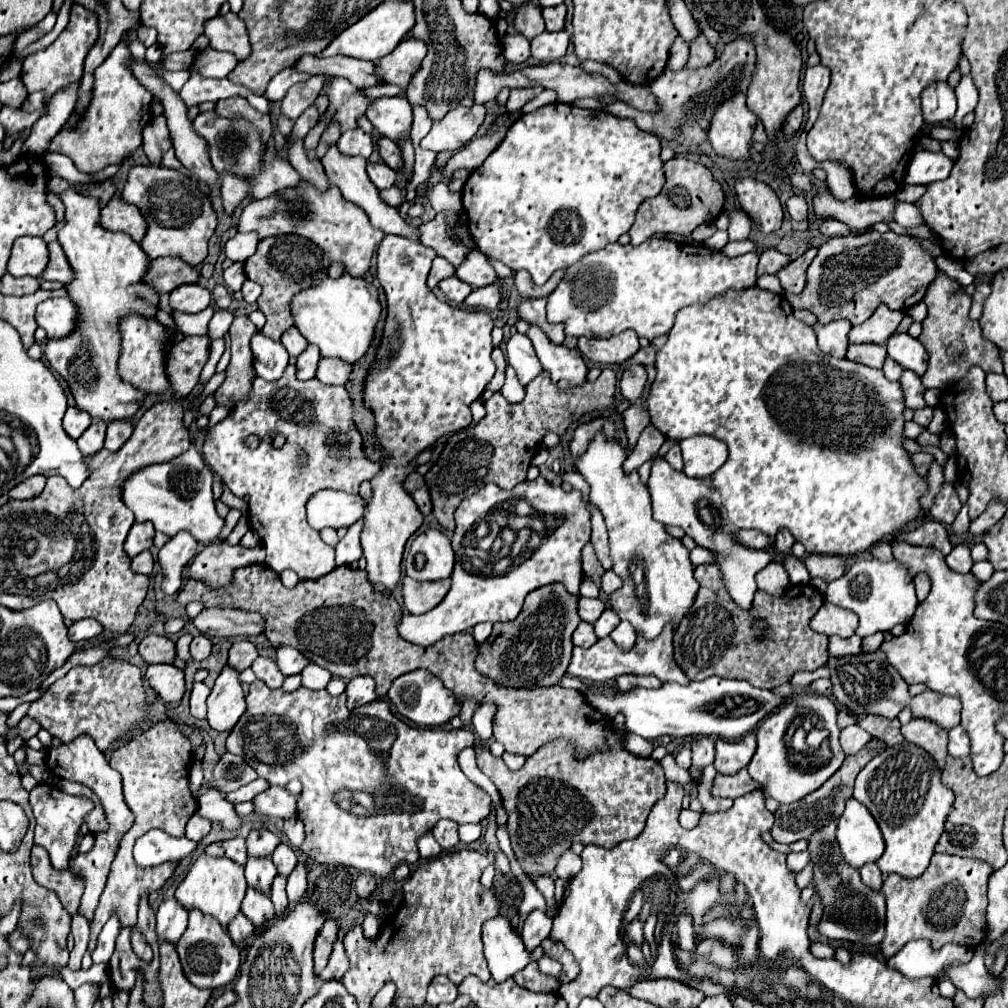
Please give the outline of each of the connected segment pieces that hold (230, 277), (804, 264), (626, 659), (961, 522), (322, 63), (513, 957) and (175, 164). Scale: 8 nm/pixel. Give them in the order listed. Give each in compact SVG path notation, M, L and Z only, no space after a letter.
M234 262L228 269L223 272L225 285L232 291L236 292L241 289L246 279L244 275L244 262Z
M807 249L801 257L793 259L787 267L783 267L777 277L781 281L781 287L787 293L801 293L805 289L805 277L807 277L807 267L811 265L813 257L817 255L817 249Z
M667 627L653 641L647 641L647 639L639 637L635 647L631 651L627 651L627 653L619 651L609 637L607 639L599 639L589 649L573 647L573 659L571 659L571 665L569 665L567 673L571 673L573 677L579 677L579 679L585 679L585 681L593 681L593 683L607 683L607 681L613 681L613 679L617 679L621 675L653 675L653 677L657 677L661 681L675 681L675 683L687 685L691 681L689 681L689 677L683 673L683 669L673 659L671 637L673 637L671 627Z
M967 505L961 507L959 515L955 517L955 523L951 523L953 533L965 533L969 529L969 515L967 515Z
M303 55L295 61L293 69L299 73L309 73L309 75L327 75L327 77L345 77L349 79L355 87L367 89L377 85L377 75L375 75L375 63L363 61L363 59L353 59L345 55L337 57L317 57L317 55Z
M505 917L489 919L483 925L483 945L491 977L497 983L513 977L529 961L539 961L545 955L543 947L535 947L533 951L529 951L521 935Z
M171 147L171 149L169 149L165 155L163 155L161 165L163 165L163 167L177 169L177 171L181 171L181 173L187 173L187 171L185 171L185 167L181 167L181 161L177 159L177 155L175 155L175 149L173 149L173 147Z

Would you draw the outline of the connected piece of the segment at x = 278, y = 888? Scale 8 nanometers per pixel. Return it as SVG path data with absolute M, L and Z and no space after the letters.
M277 875L271 887L271 901L275 905L275 913L277 917L283 917L285 909L287 909L287 895L285 895L285 883L287 879L283 875Z

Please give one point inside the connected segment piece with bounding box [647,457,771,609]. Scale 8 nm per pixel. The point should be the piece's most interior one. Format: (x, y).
(679, 500)

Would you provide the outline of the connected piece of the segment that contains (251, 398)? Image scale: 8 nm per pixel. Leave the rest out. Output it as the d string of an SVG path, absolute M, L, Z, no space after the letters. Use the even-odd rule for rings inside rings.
M289 365L285 369L285 375L277 383L267 383L261 377L255 379L253 391L247 395L245 401L241 401L223 421L219 421L211 429L211 437L203 445L203 457L205 463L217 473L225 485L231 489L233 495L245 497L249 495L249 525L257 533L259 541L263 543L267 551L265 565L273 569L275 573L281 573L285 569L293 569L301 579L317 579L333 571L335 565L335 549L327 543L323 543L320 532L311 529L305 519L305 503L309 495L313 495L319 489L341 489L345 493L357 493L361 481L373 479L381 471L379 461L369 461L363 451L363 437L353 423L353 401L345 387L333 387L325 385L319 379L299 381L295 377L295 365ZM257 433L261 439L261 447L255 451L245 449L243 439L245 435ZM277 433L287 435L287 447L281 451L273 451L273 437ZM303 449L309 455L309 463L303 467L295 467L295 453Z

